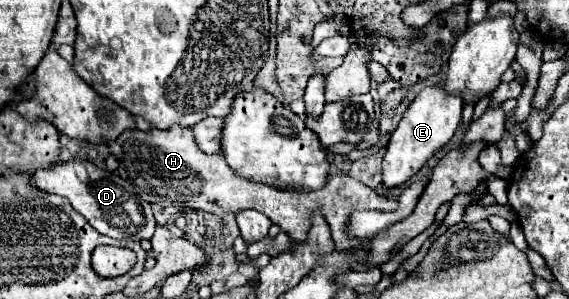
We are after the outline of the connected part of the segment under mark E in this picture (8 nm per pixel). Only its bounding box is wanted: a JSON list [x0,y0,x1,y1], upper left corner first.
[382,87,462,189]

